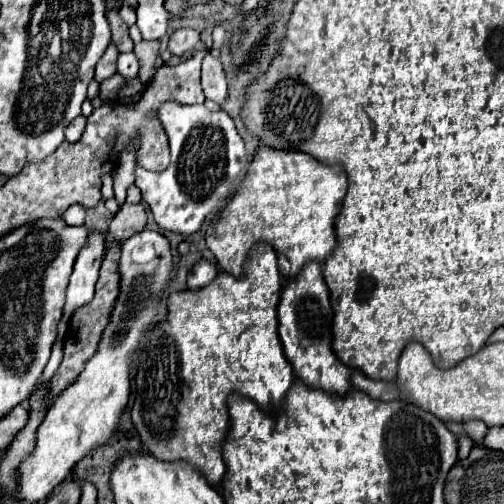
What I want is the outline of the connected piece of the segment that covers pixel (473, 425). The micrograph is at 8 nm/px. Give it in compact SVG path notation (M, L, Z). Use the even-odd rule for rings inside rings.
M471 421L471 423L467 423L467 433L471 435L471 439L475 443L481 443L487 435L487 425L481 423L481 421Z

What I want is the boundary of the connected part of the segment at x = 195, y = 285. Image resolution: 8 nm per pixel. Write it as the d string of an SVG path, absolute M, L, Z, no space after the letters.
M201 259L187 277L187 289L201 289L209 285L217 277L217 267L205 259Z

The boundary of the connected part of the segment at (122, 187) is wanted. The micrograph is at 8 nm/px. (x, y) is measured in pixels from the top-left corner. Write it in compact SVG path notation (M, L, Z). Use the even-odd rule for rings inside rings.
M129 149L127 153L123 153L123 157L119 159L119 165L117 165L117 169L113 171L113 189L114 196L119 205L123 205L125 203L125 197L127 197L127 189L135 183L135 175L133 175L133 171L135 171L135 157L131 155L133 151Z

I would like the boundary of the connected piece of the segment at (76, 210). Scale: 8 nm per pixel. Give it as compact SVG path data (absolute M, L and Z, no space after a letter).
M81 205L69 207L63 215L63 221L67 225L83 225L85 223L85 207L81 207Z

